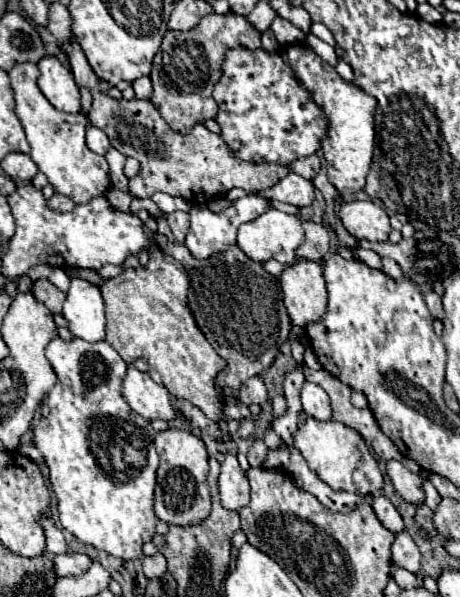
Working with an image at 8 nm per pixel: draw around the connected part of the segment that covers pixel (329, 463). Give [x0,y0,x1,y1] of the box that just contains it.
[294,418,382,494]

